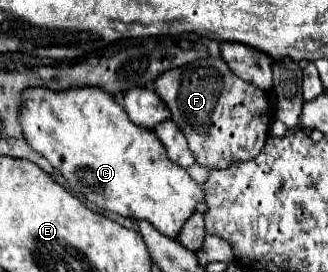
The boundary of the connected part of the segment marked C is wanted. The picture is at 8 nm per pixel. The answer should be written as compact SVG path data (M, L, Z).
M43 87L27 89L23 91L23 105L19 119L27 143L49 159L49 163L67 181L71 193L83 201L87 199L89 203L101 209L113 211L129 219L149 221L165 237L177 239L185 221L195 213L197 205L205 201L203 187L183 167L179 167L167 157L167 151L163 143L155 137L155 133L131 123L123 107L109 93L103 93L101 89L79 87L61 93Z

